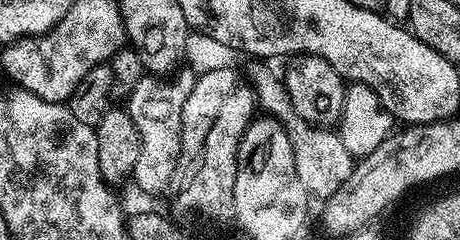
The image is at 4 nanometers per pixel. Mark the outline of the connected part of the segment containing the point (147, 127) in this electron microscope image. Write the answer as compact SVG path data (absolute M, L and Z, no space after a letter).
M186 67L181 68L171 79L165 79L163 76L146 75L136 85L131 86L126 102L126 108L130 119L134 119L134 127L138 129L140 136L140 150L138 151L138 163L134 163L132 172L132 181L144 193L164 193L169 192L173 184L178 159L180 158L180 136L182 135L182 107L186 104L186 98L190 91L194 91L194 83L197 74L191 73Z

